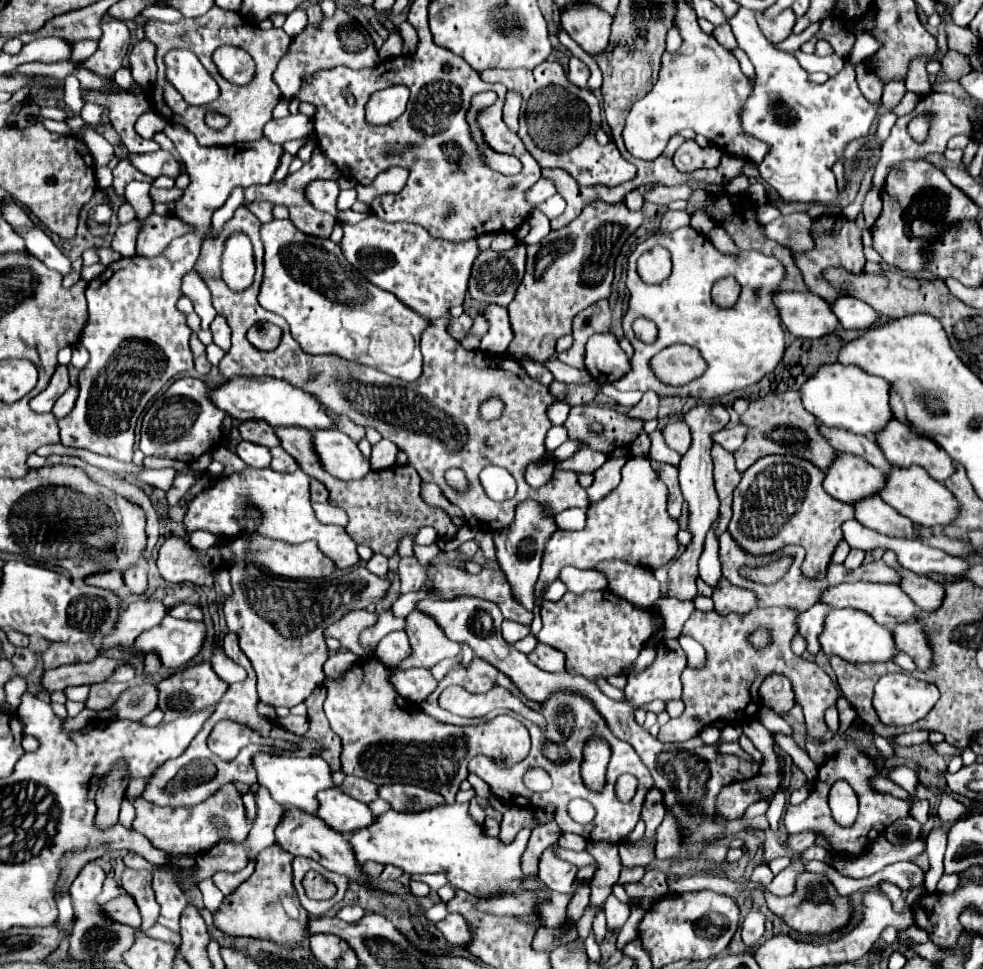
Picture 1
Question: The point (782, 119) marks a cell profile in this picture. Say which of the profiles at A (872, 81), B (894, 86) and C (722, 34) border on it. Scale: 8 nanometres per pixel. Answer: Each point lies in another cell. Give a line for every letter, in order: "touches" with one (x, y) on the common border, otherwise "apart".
A: touches (859, 88)
B: touches (880, 107)
C: touches (733, 34)

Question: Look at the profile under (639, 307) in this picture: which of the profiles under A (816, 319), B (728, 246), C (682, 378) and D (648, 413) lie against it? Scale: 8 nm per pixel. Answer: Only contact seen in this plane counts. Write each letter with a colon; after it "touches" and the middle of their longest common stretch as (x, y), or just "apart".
A: touches (777, 310)
B: touches (720, 250)
C: touches (687, 382)
D: touches (654, 390)

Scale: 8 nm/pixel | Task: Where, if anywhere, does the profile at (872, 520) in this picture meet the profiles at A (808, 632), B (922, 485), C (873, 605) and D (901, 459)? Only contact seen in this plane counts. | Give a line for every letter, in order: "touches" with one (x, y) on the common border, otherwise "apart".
A: apart
B: touches (898, 511)
C: apart
D: apart

